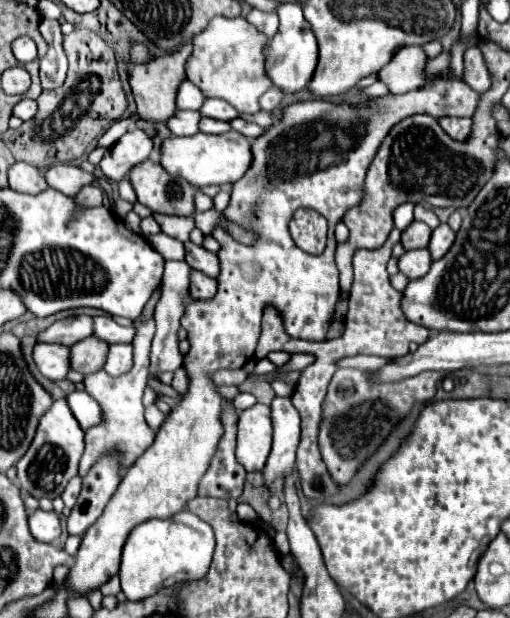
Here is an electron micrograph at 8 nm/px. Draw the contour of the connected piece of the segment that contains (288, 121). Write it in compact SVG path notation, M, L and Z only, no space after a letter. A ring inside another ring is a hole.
M440 74L434 82L408 94L386 94L362 104L312 100L286 106L280 120L252 142L252 166L232 184L230 202L222 214L228 222L236 222L244 230L258 234L258 240L252 246L244 246L220 226L212 232L220 242L218 292L210 300L188 298L184 316L180 318L180 326L188 332L190 342L182 364L190 378L188 392L158 428L154 444L124 474L104 514L86 530L76 562L68 574L68 590L86 594L102 586L102 582L118 572L122 546L136 524L150 518L170 518L184 510L186 502L196 496L198 482L208 470L208 462L224 434L222 396L212 382L212 374L218 370L238 370L252 358L262 330L262 308L266 304L280 310L286 332L292 338L326 338L340 298L338 268L334 262L334 226L344 218L348 208L364 200L368 166L390 128L400 118L412 114L470 118L478 104L480 94L464 80L452 80L448 74ZM298 208L312 208L328 218L328 246L320 256L300 250L288 232L292 212Z

